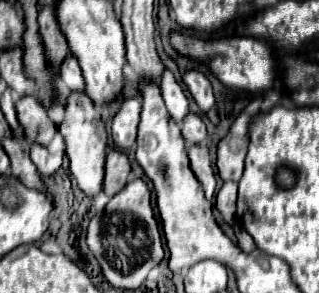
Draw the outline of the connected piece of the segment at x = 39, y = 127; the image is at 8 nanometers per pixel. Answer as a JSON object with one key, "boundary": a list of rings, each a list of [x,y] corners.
{"boundary":[[[20,97],[16,101],[18,119],[26,131],[26,137],[32,143],[48,145],[58,131],[56,123],[48,117],[46,105],[38,97]]]}

